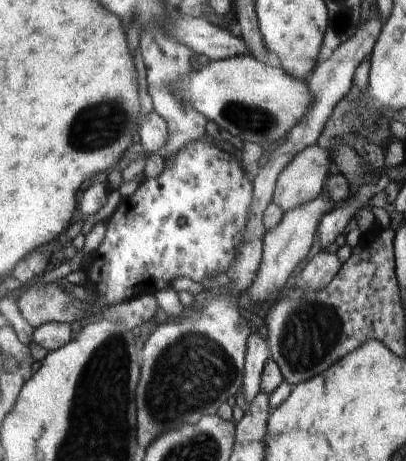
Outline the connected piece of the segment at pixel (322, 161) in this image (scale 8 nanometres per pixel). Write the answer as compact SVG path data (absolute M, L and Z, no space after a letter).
M317 143L297 153L279 174L272 202L285 212L322 195L323 183L334 168L332 156L330 150Z

